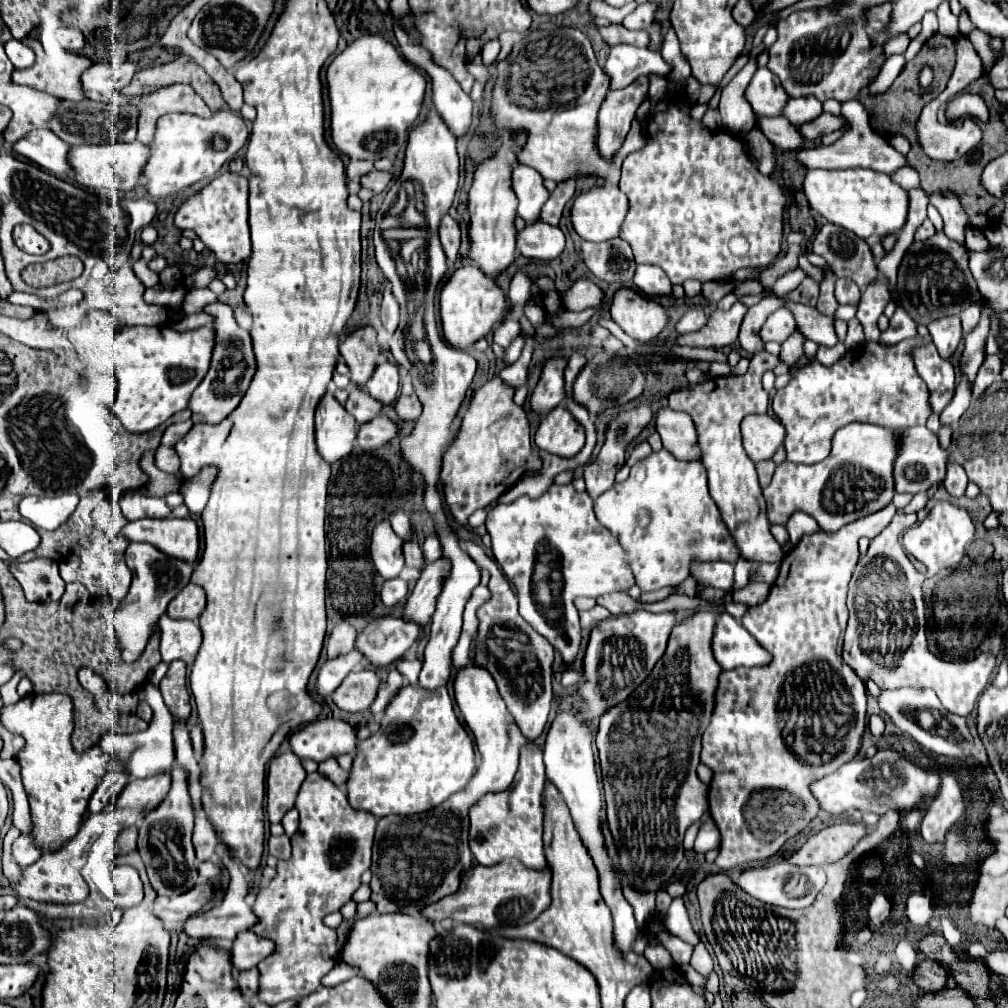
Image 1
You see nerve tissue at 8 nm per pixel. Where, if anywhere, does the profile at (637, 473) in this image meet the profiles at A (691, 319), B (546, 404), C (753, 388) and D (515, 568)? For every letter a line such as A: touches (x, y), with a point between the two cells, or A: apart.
A: apart
B: apart
C: touches (718, 508)
D: touches (625, 553)

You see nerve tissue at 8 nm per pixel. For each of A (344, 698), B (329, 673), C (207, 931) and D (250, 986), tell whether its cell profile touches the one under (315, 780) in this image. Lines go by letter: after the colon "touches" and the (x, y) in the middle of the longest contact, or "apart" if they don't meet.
A: apart
B: apart
C: touches (256, 915)
D: touches (257, 982)

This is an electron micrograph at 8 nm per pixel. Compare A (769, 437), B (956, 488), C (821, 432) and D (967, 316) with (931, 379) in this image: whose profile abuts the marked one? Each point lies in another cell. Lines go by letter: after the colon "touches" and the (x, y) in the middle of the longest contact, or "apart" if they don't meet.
A: apart
B: apart
C: touches (919, 375)
D: apart

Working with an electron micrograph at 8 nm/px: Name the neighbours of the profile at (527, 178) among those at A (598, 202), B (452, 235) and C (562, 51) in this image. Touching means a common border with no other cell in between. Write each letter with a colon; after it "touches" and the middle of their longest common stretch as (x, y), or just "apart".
A: apart
B: apart
C: touches (531, 167)

